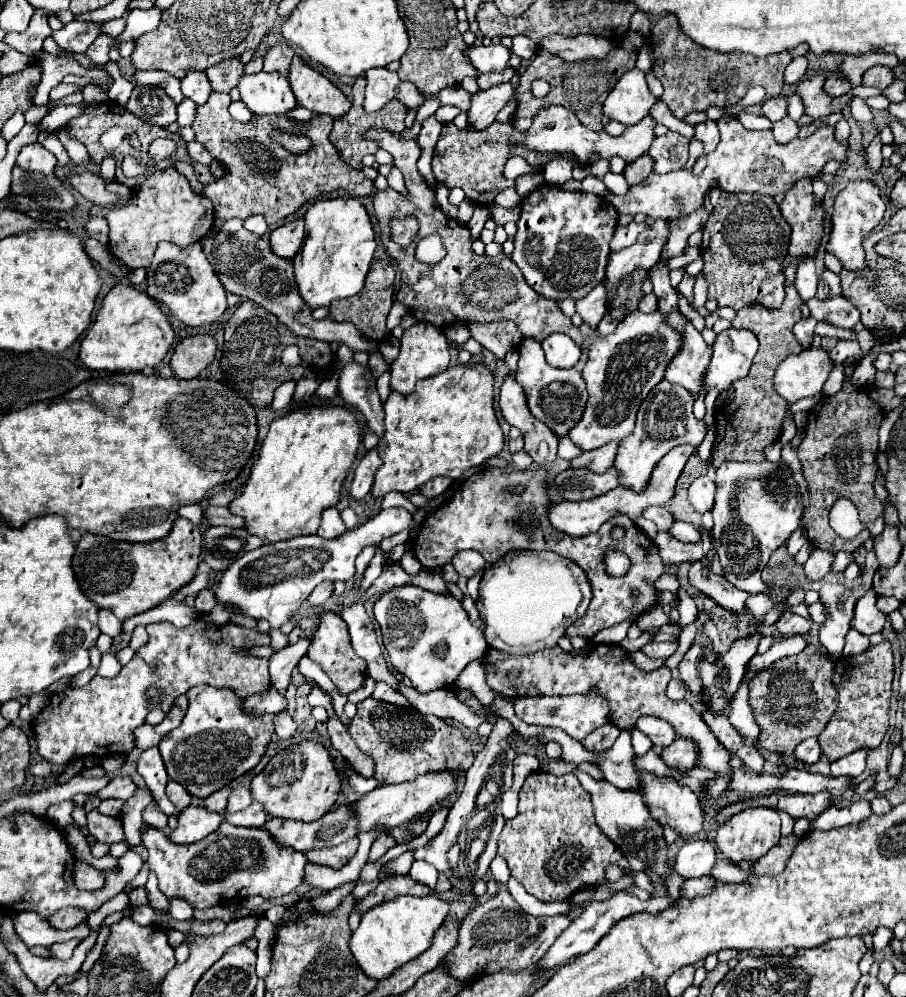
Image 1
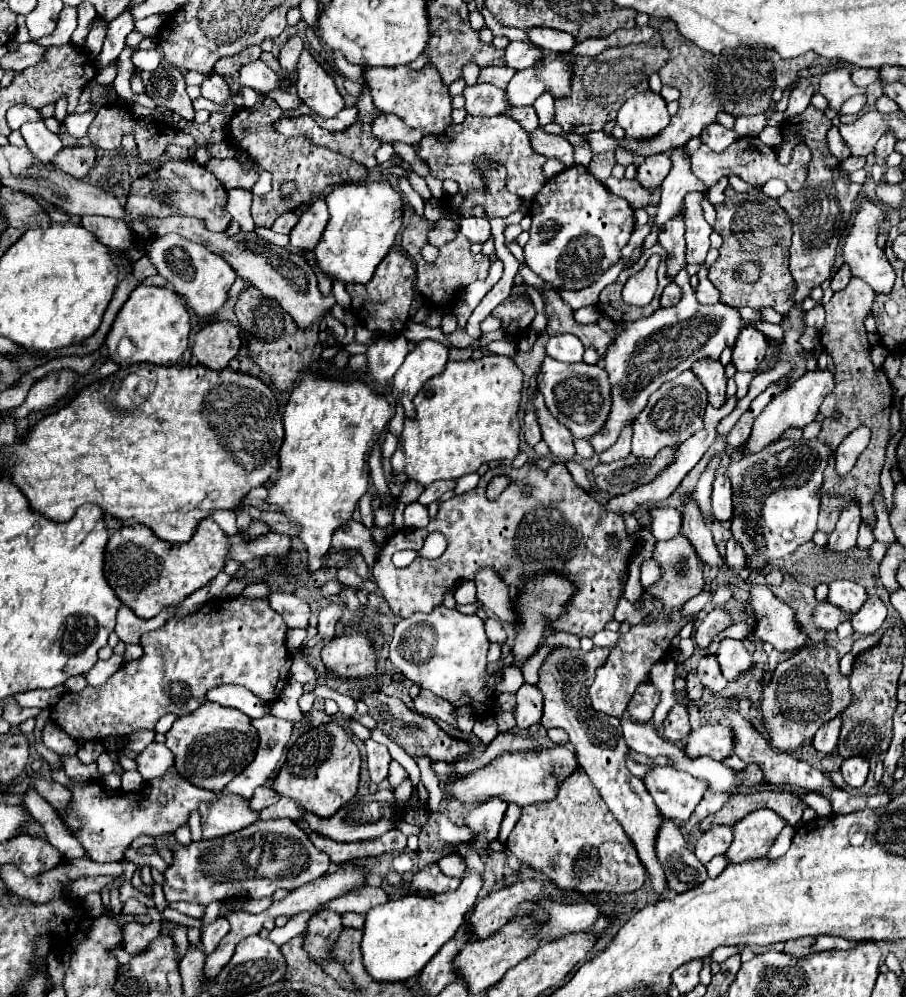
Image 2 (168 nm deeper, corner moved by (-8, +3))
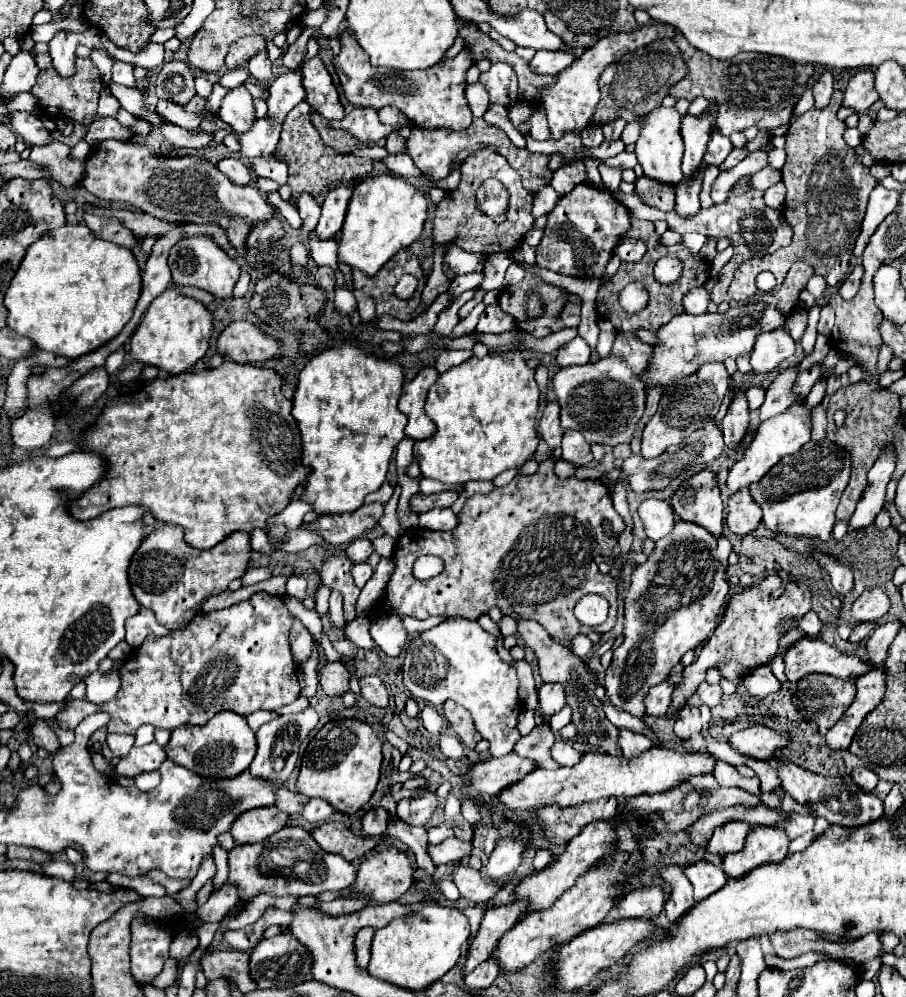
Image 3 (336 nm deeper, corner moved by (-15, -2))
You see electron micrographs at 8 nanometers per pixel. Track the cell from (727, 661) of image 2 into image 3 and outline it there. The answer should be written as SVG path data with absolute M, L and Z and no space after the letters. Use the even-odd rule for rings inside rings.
M758 666L754 670L750 670L742 684L738 686L740 694L758 694L758 696L768 696L772 692L776 692L780 688L780 682L776 680L776 676L772 674L772 670L768 666Z

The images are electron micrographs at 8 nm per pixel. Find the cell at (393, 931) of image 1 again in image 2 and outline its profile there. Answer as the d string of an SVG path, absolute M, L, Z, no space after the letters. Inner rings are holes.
M469 875L455 891L427 897L415 893L373 907L365 917L361 941L363 965L367 973L375 981L405 981L417 977L427 961L441 949L441 945L461 927L467 911L477 901L481 881L481 875Z

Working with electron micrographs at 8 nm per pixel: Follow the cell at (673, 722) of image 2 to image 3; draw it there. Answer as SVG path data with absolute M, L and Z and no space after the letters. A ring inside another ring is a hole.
M684 706L674 722L674 734L682 740L688 740L692 734L702 730L702 722L700 722L700 710L694 706Z

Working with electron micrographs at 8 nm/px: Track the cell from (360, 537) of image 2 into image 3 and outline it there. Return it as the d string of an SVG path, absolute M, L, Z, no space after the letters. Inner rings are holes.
M358 538L346 546L346 556L352 562L366 562L372 552L374 552L374 546L368 538Z

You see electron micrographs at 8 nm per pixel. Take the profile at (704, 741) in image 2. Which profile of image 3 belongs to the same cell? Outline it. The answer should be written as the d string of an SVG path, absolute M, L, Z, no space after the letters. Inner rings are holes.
M750 726L746 730L732 734L728 742L732 744L732 748L740 750L742 754L748 754L758 760L768 760L778 750L786 748L792 742L792 738L790 734L780 734L766 726Z

